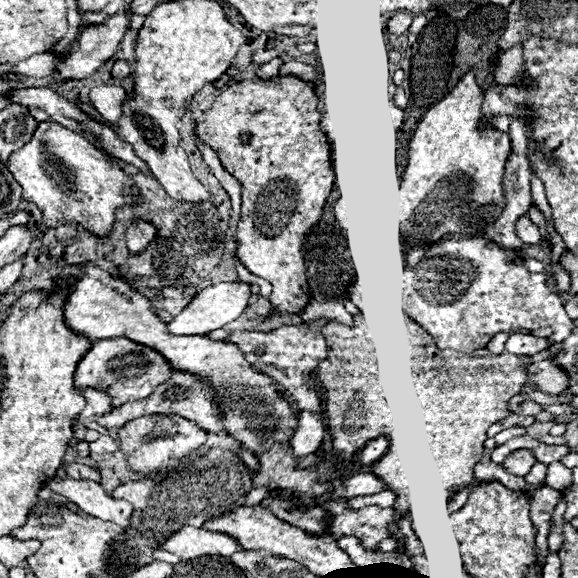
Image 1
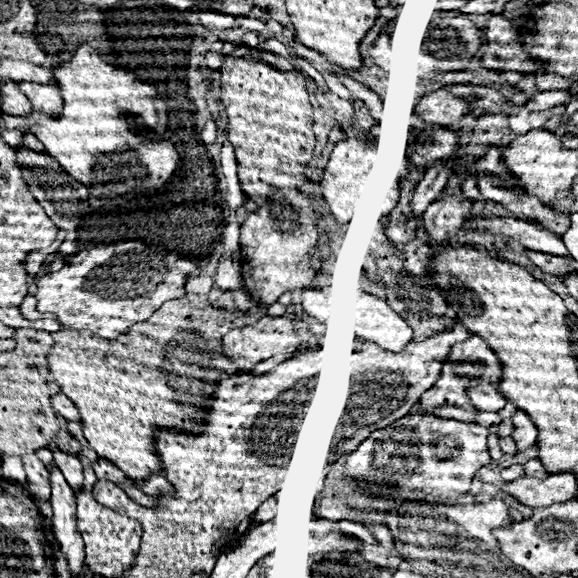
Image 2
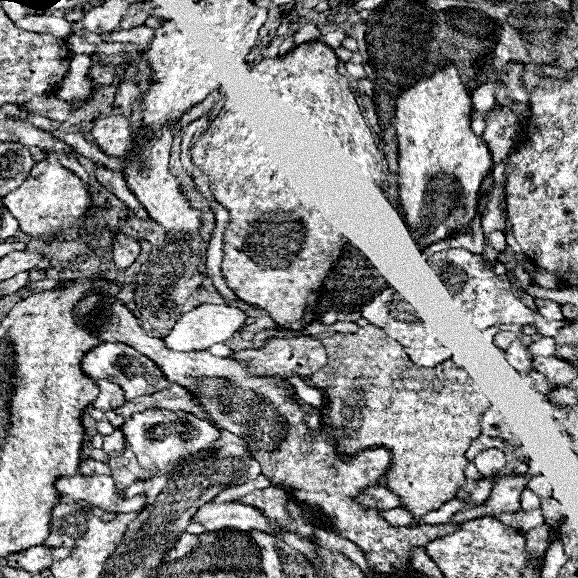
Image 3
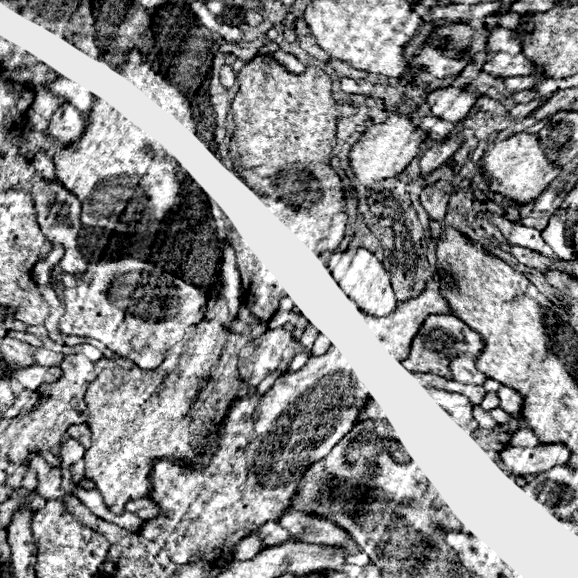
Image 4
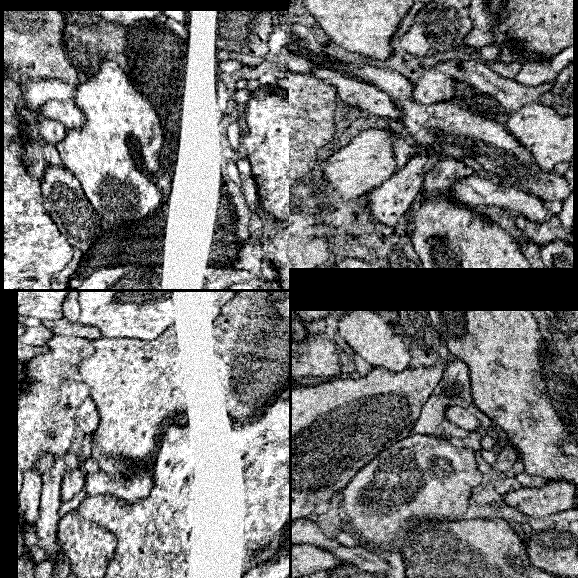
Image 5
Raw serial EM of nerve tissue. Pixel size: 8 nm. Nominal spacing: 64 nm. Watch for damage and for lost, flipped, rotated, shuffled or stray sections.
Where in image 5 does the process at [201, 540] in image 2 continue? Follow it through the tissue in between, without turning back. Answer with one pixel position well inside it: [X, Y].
[311, 441]

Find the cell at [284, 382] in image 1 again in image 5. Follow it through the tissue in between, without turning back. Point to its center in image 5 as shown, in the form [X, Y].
[318, 357]

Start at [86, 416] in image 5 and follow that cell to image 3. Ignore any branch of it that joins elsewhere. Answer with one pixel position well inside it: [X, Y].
[484, 443]

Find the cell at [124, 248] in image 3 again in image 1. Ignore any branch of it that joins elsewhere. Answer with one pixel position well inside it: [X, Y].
[142, 232]

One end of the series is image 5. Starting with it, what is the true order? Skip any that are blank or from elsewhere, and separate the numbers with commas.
5, 2, 4, 3, 1

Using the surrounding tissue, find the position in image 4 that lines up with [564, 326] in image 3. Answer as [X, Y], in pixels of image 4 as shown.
[27, 338]

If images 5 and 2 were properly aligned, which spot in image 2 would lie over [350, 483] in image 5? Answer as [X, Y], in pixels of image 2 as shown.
[341, 465]

